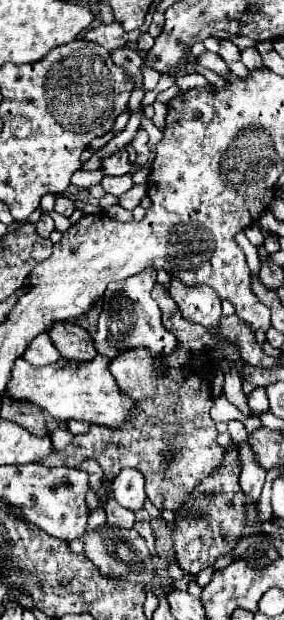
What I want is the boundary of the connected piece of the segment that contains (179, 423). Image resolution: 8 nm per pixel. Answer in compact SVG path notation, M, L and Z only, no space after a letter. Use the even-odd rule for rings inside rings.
M159 283L153 289L153 297L165 315L165 329L173 331L173 335L181 343L175 353L165 357L169 371L165 375L157 375L153 371L153 355L147 349L131 349L111 359L111 373L121 391L127 395L169 395L169 399L139 401L135 413L119 429L91 425L85 435L75 435L73 443L67 449L53 451L45 459L41 459L41 463L47 467L79 467L81 461L93 457L105 471L103 479L115 479L123 467L135 467L147 479L147 495L151 503L159 511L175 511L187 505L191 491L203 479L207 479L215 467L219 467L225 455L225 449L217 445L217 429L213 419L209 417L209 409L213 405L213 399L209 399L209 383L193 383L193 373L203 377L203 371L211 367L213 361L209 357L209 351L215 349L217 339L209 335L203 325L183 319L175 301ZM165 447L171 447L171 451L175 453L171 465L163 463Z

